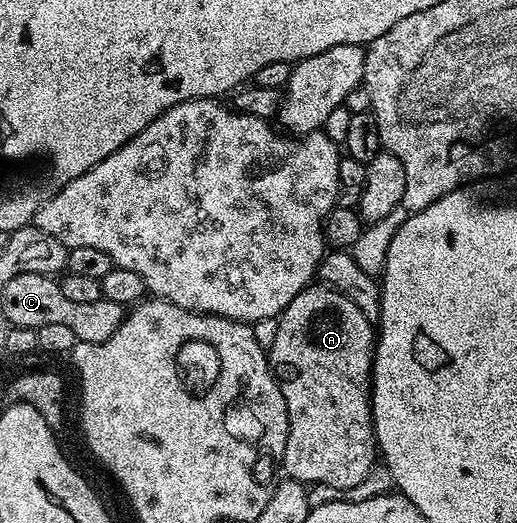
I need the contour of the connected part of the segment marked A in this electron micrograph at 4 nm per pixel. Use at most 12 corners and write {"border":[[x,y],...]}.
{"border":[[309,285],[267,352],[283,474],[350,489],[378,463],[374,323]]}

